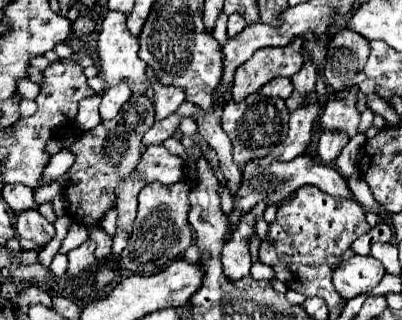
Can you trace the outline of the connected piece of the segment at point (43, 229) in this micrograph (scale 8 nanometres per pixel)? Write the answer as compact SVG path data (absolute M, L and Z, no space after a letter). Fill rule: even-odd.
M36 208L34 210L26 210L18 214L18 222L16 222L16 232L20 238L28 238L34 240L36 244L46 246L52 236L54 236L54 224L48 222Z

